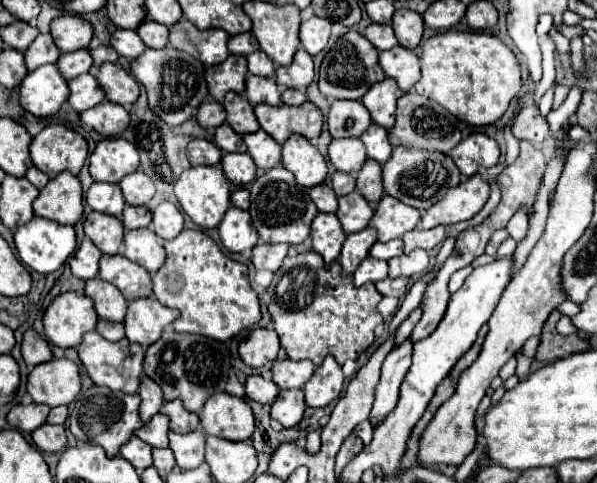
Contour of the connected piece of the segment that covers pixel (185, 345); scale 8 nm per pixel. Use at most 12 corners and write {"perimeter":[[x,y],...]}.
{"perimeter":[[171,328],[147,348],[163,400],[199,412],[225,390],[223,342]]}

